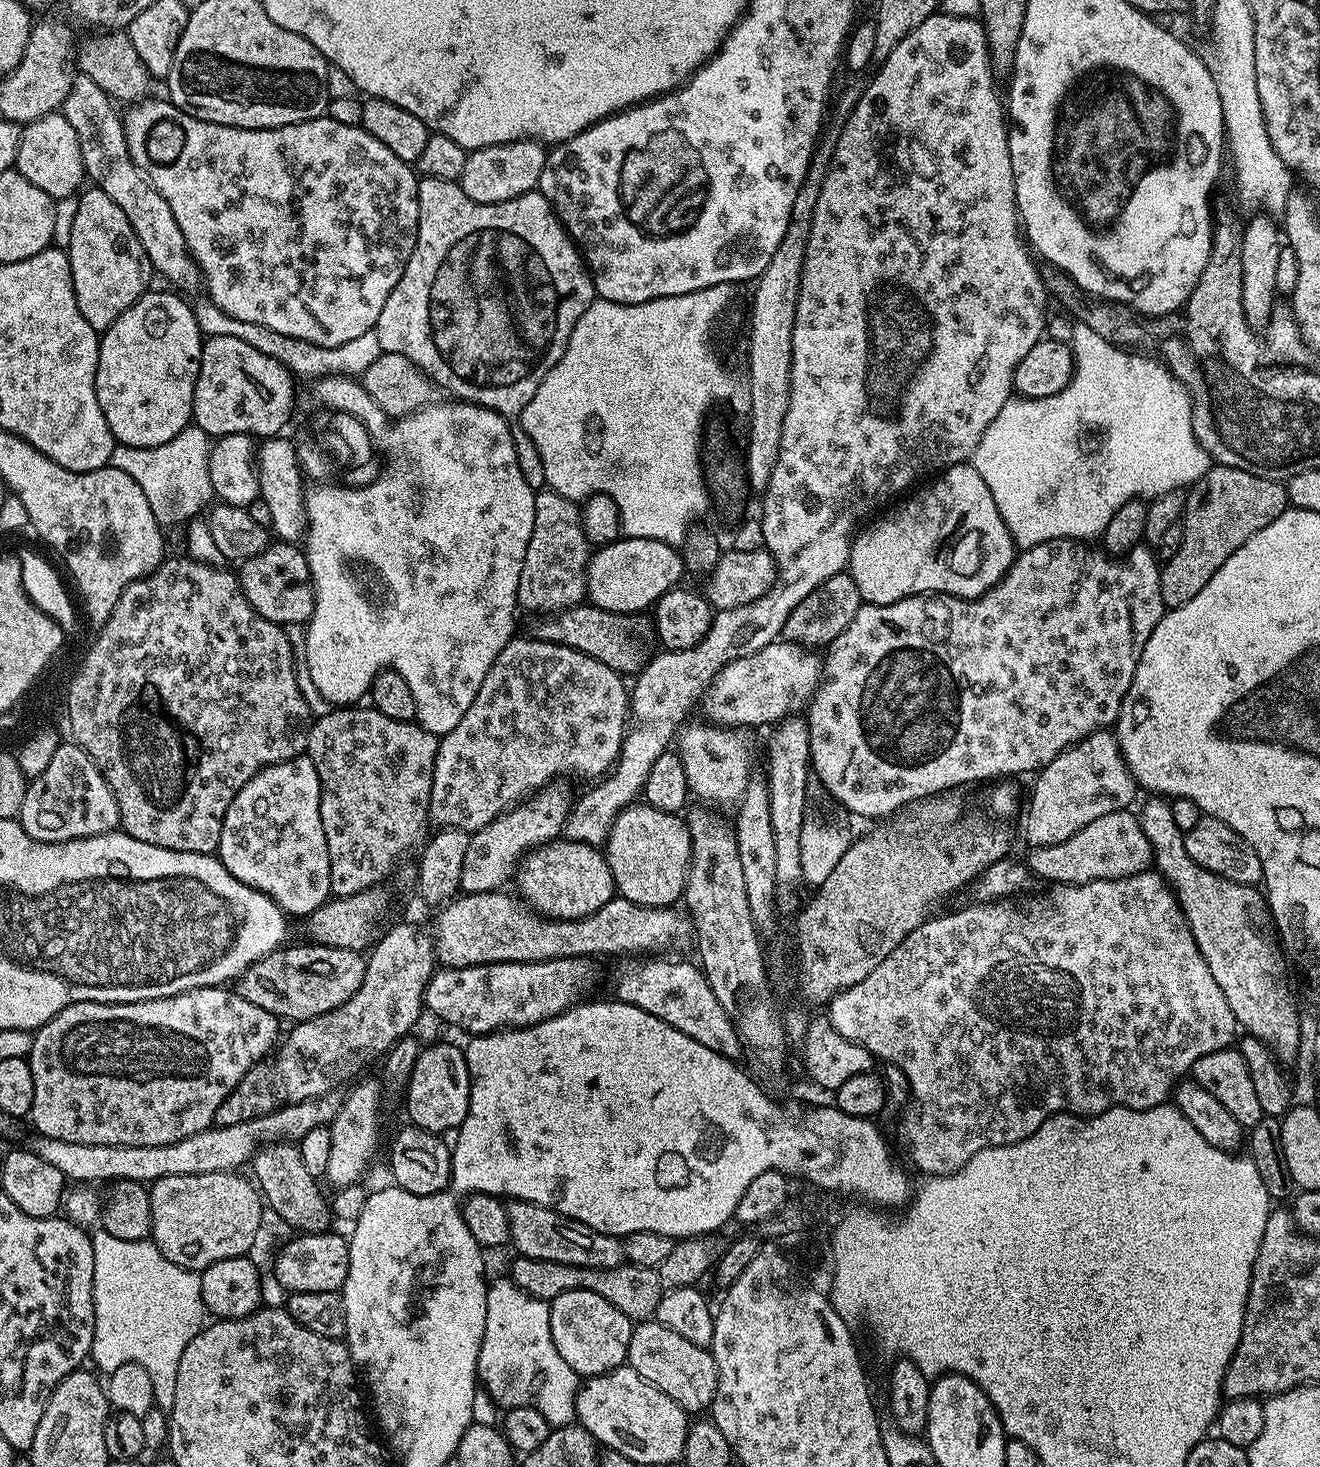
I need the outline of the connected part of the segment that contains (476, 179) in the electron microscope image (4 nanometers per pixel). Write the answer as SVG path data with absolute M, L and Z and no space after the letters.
M515 140L509 144L495 144L485 148L469 151L466 158L466 167L462 169L459 178L460 189L476 204L497 204L506 202L510 198L518 198L527 192L535 192L540 187L542 170L546 166L549 149L539 140Z

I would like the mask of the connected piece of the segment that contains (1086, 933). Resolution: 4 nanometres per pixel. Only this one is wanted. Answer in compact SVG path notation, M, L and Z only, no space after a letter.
M1149 870L1147 872L1139 872L1133 876L1127 876L1126 878L1118 878L1117 880L1095 880L1085 884L1054 884L1047 890L1049 892L1044 892L1041 896L1034 897L1029 904L974 902L970 908L962 908L958 912L948 912L945 916L934 917L935 915L933 915L924 924L918 926L899 946L894 950L890 950L890 954L886 954L886 958L867 978L862 978L862 982L850 986L845 992L837 993L827 1005L826 1019L830 1021L834 1031L840 1034L842 1038L846 1038L850 1042L865 1048L877 1061L885 1060L883 1062L885 1065L897 1069L900 1075L908 1079L911 1099L913 1096L920 1103L920 1109L909 1114L908 1129L905 1130L904 1136L908 1139L909 1158L925 1172L923 1174L925 1177L953 1176L954 1173L960 1171L962 1166L966 1166L966 1162L970 1162L970 1158L974 1158L974 1154L978 1154L978 1150L986 1150L994 1146L1018 1142L1022 1138L1034 1134L1034 1130L1038 1130L1038 1126L1042 1126L1042 1122L1046 1122L1046 1118L1055 1116L1058 1112L1071 1112L1073 1116L1087 1116L1091 1118L1108 1108L1117 1106L1122 1108L1156 1108L1169 1099L1170 1093L1181 1080L1189 1075L1194 1062L1198 1062L1198 1058L1206 1058L1206 1054L1214 1054L1214 1050L1231 1048L1237 1039L1238 1025L1234 1014L1230 1010L1230 1002L1226 1002L1226 994L1222 994L1218 982L1214 982L1214 974L1210 974L1210 966L1206 966L1206 958L1202 958L1202 954L1194 942L1194 934L1190 934L1190 926L1186 922L1180 903L1176 900L1176 895L1168 887L1167 880L1159 872Z

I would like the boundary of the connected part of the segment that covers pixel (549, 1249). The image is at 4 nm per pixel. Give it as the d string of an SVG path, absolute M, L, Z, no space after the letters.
M508 1200L506 1218L510 1218L511 1247L516 1247L515 1251L519 1255L531 1260L562 1262L566 1266L583 1268L616 1268L625 1263L624 1242L621 1237L602 1234L546 1206L525 1200Z

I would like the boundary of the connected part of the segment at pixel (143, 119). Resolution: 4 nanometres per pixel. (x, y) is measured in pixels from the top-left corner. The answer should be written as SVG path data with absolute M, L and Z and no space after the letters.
M145 98L129 107L132 109L128 113L123 113L126 146L130 150L130 158L140 167L144 177L154 185L158 194L162 194L162 198L166 198L166 202L170 202L170 210L182 230L182 238L186 238L188 254L200 267L211 301L231 318L268 326L280 334L305 339L322 347L342 346L375 329L378 314L382 314L382 306L386 306L390 290L398 286L398 278L402 278L402 270L406 270L406 262L410 262L410 254L416 245L418 176L413 165L398 158L394 150L386 150L386 146L382 146L382 142L362 126L342 126L342 122L334 122L326 114L316 120L281 128L231 128L194 118L167 98L152 99Z

